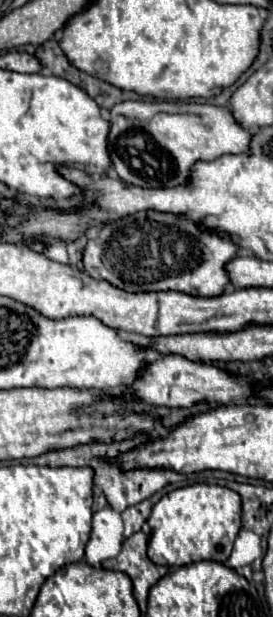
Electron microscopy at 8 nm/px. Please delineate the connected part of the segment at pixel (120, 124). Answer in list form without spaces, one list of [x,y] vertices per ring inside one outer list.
[[[127,100],[111,110],[109,154],[113,168],[125,182],[139,188],[175,188],[191,182],[191,172],[197,162],[211,162],[223,154],[251,152],[251,138],[253,134],[235,120],[233,112],[221,106]]]

